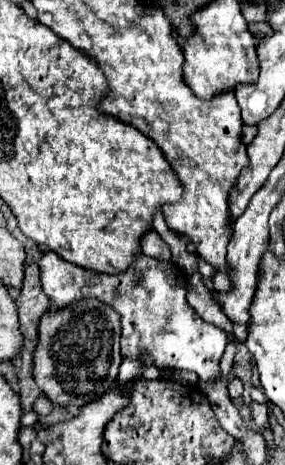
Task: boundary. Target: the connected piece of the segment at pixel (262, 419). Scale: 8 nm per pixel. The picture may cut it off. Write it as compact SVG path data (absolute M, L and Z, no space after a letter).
M250 402L248 404L250 406L250 416L252 416L252 420L254 420L254 424L258 424L260 428L266 428L268 426L268 408L264 406L264 404L260 404L260 402Z

